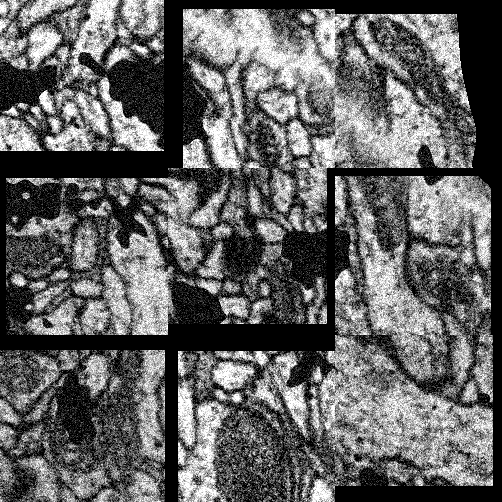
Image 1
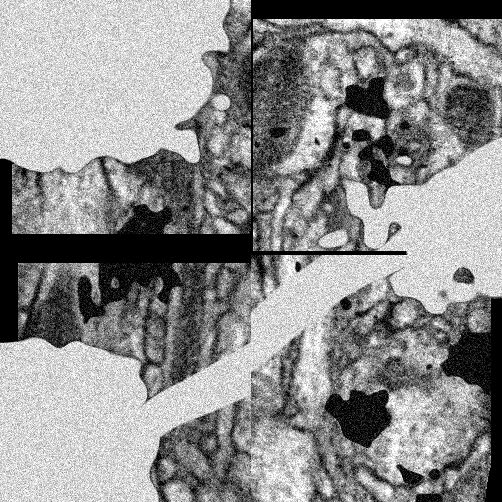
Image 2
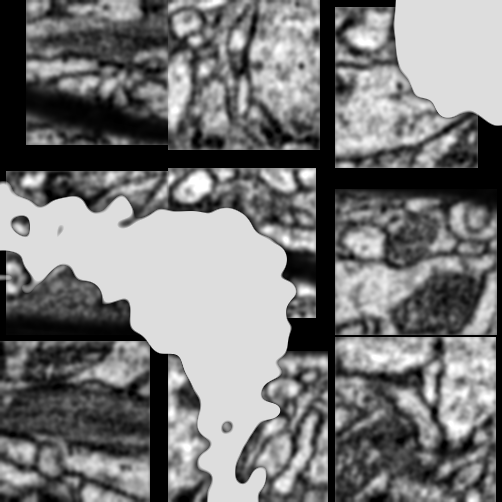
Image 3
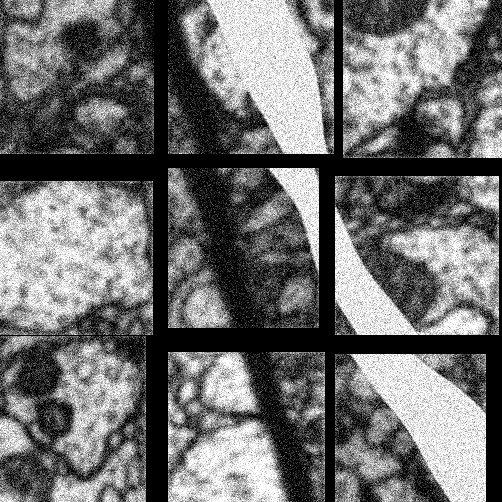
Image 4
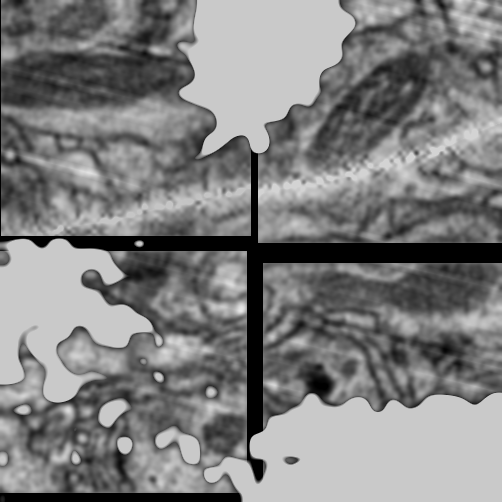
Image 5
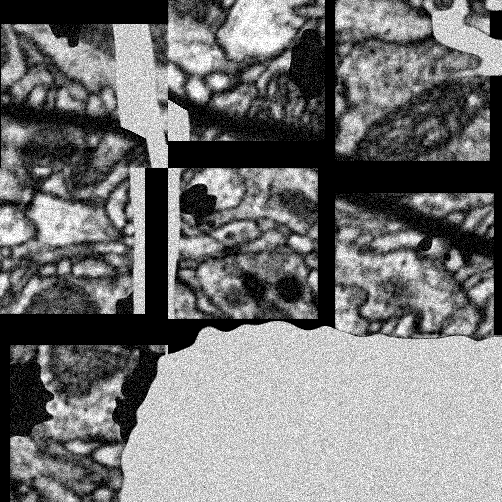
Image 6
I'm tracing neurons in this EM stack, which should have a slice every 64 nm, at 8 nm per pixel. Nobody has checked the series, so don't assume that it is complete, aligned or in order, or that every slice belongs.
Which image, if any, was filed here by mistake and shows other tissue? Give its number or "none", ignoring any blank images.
4

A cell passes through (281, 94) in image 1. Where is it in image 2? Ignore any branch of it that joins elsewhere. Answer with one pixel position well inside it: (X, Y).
(197, 462)

